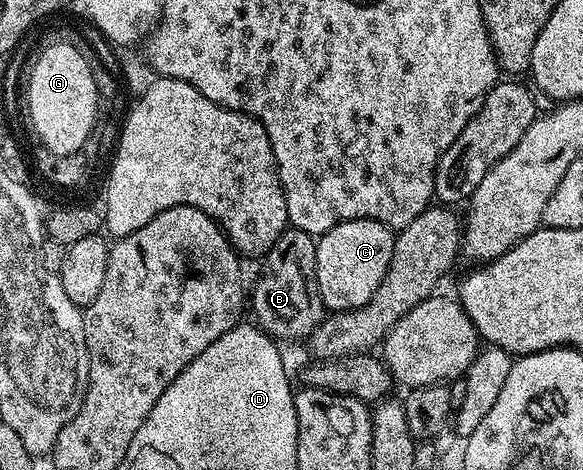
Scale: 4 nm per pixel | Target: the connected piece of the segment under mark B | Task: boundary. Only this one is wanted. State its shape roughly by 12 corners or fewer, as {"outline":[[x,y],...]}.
{"outline":[[294,228],[262,255],[249,306],[283,342],[325,317],[316,239]]}

